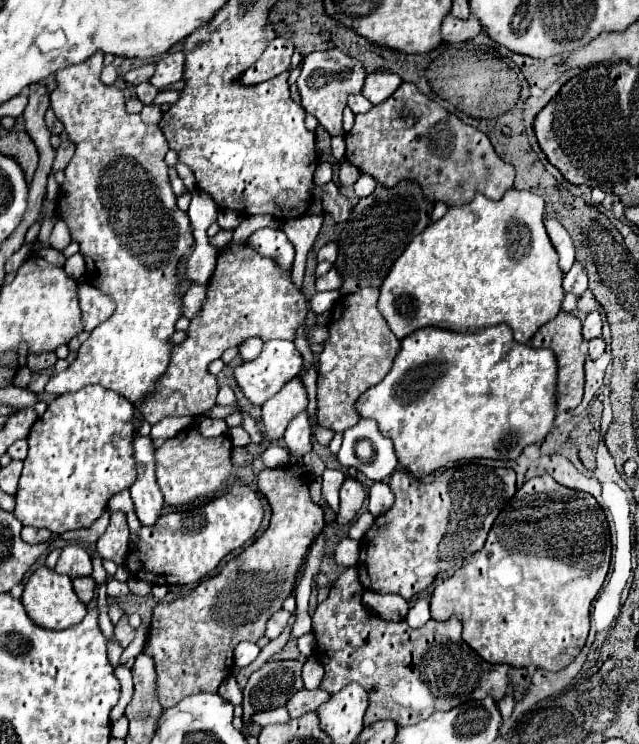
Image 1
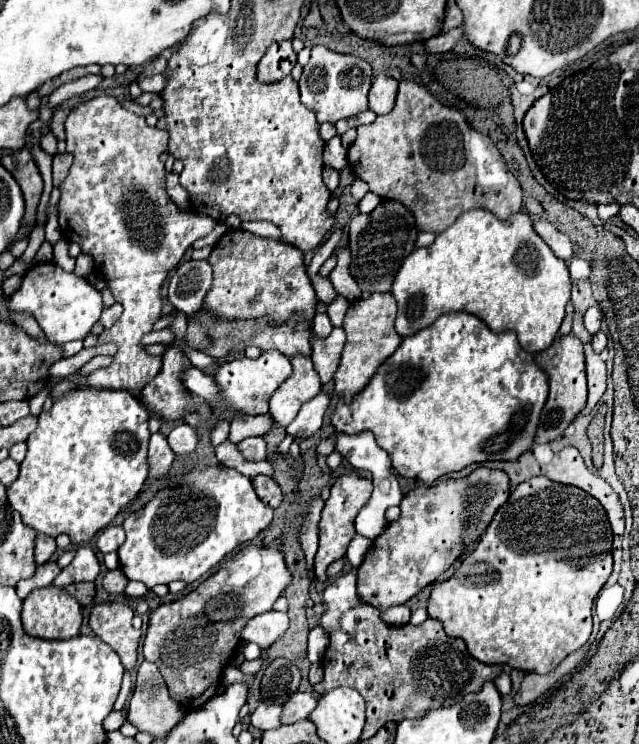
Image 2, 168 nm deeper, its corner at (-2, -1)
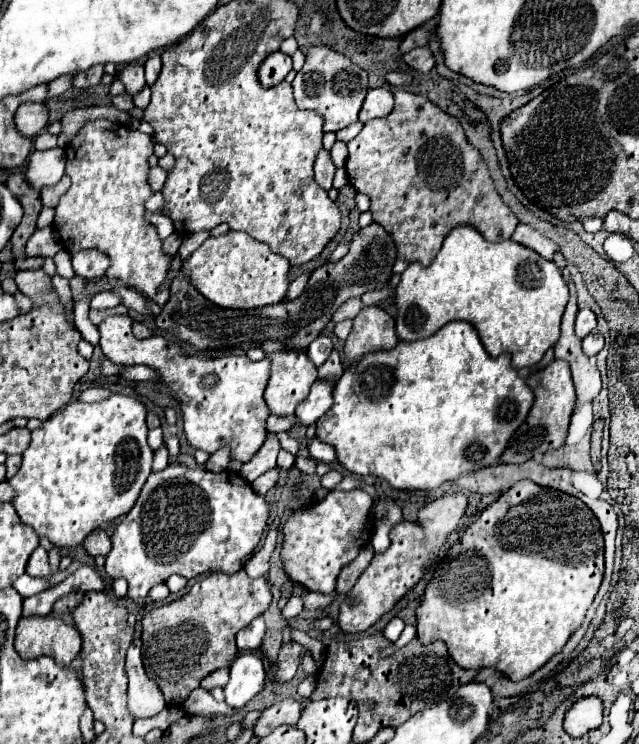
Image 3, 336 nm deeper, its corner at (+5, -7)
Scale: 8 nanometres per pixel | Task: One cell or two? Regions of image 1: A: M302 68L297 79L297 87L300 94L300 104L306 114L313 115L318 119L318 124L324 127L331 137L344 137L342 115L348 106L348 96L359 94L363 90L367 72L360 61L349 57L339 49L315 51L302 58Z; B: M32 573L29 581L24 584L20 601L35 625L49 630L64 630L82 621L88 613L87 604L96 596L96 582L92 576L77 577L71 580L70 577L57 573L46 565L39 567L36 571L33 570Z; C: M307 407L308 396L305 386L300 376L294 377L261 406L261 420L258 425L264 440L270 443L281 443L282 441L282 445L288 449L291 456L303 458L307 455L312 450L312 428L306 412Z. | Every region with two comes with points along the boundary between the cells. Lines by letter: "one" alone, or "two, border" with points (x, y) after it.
A: one
B: two, border (72, 580), (73, 591), (86, 606)
C: two, border (305, 412), (299, 412), (288, 423), (281, 438), (282, 440)

